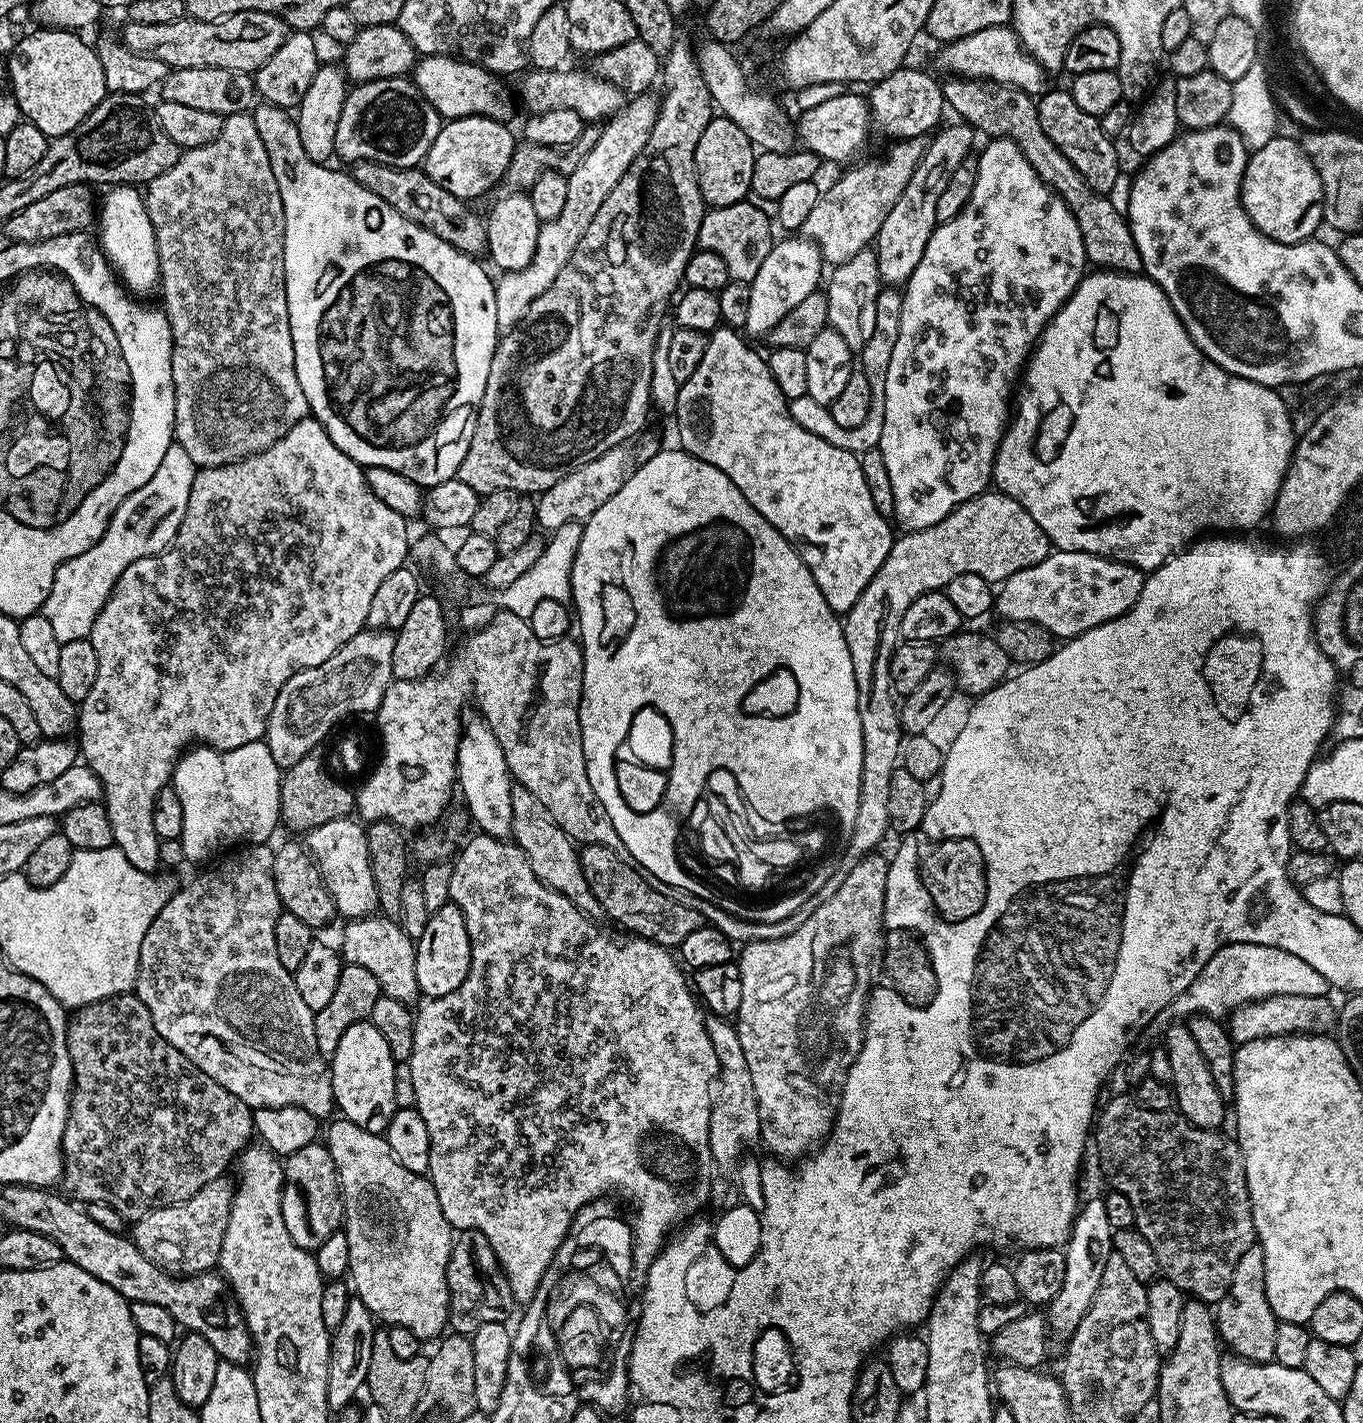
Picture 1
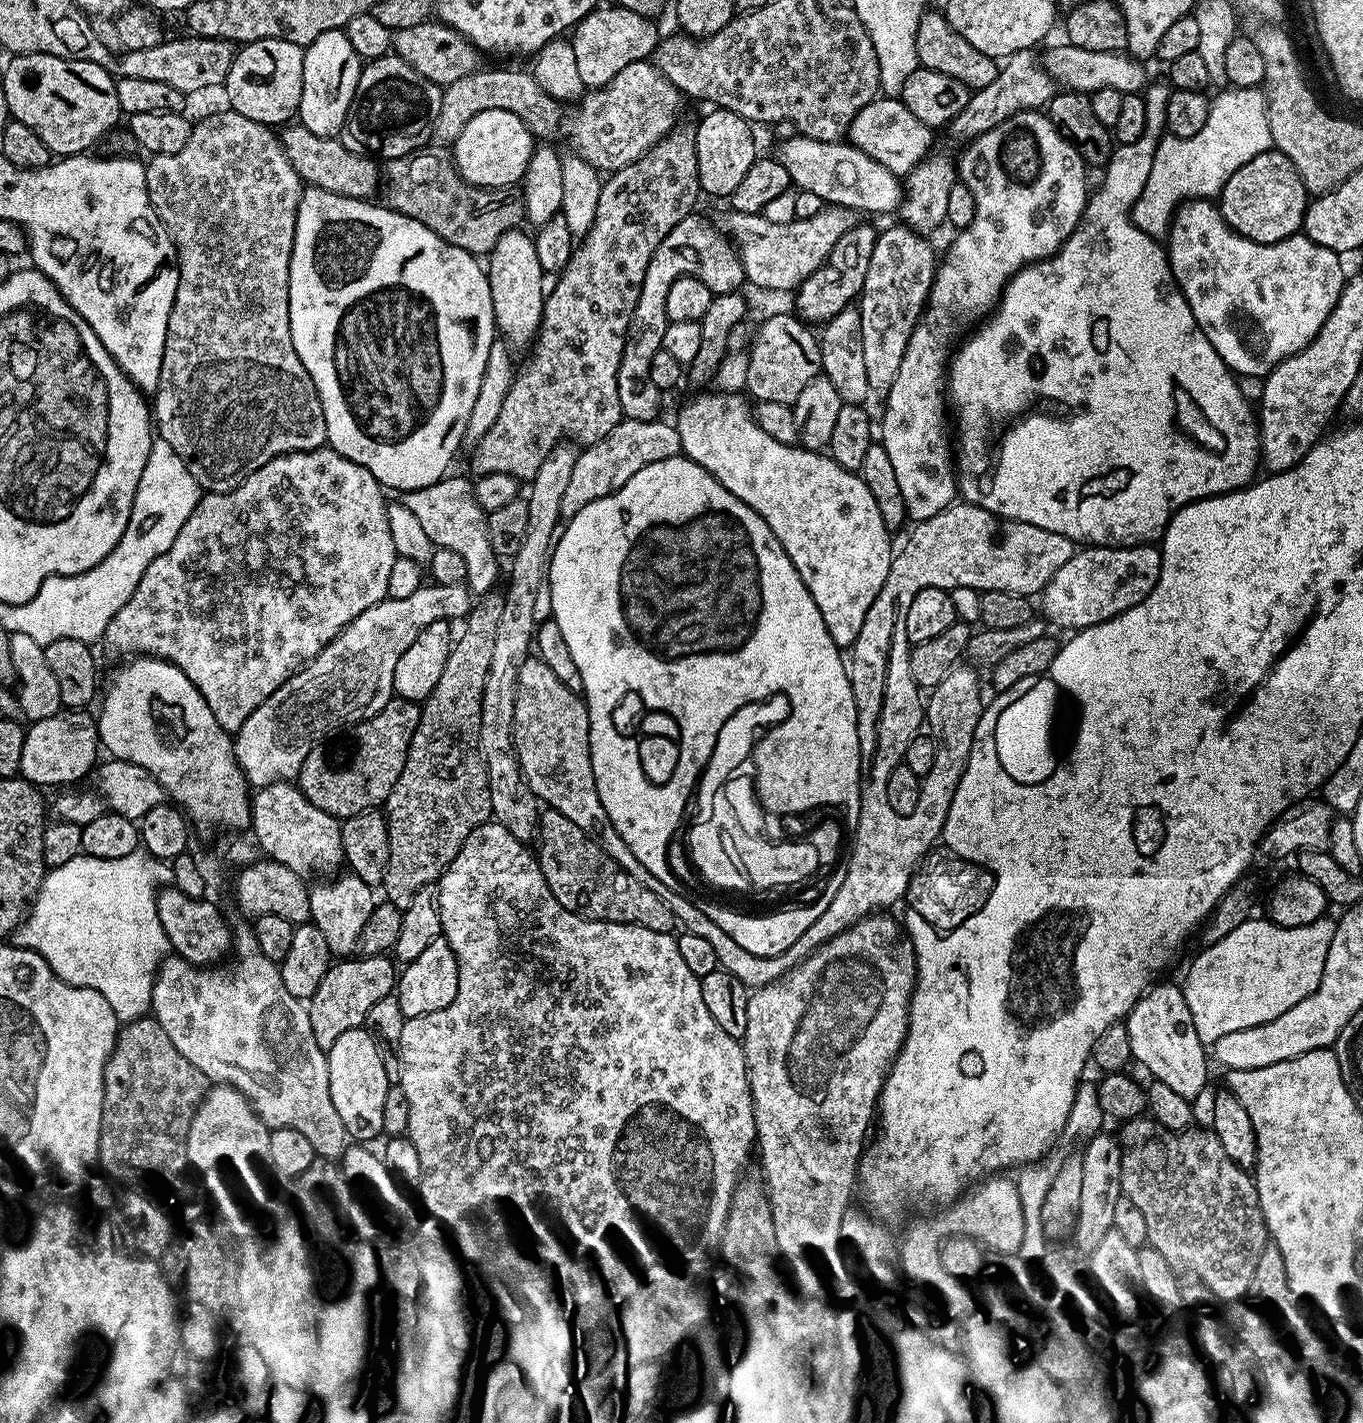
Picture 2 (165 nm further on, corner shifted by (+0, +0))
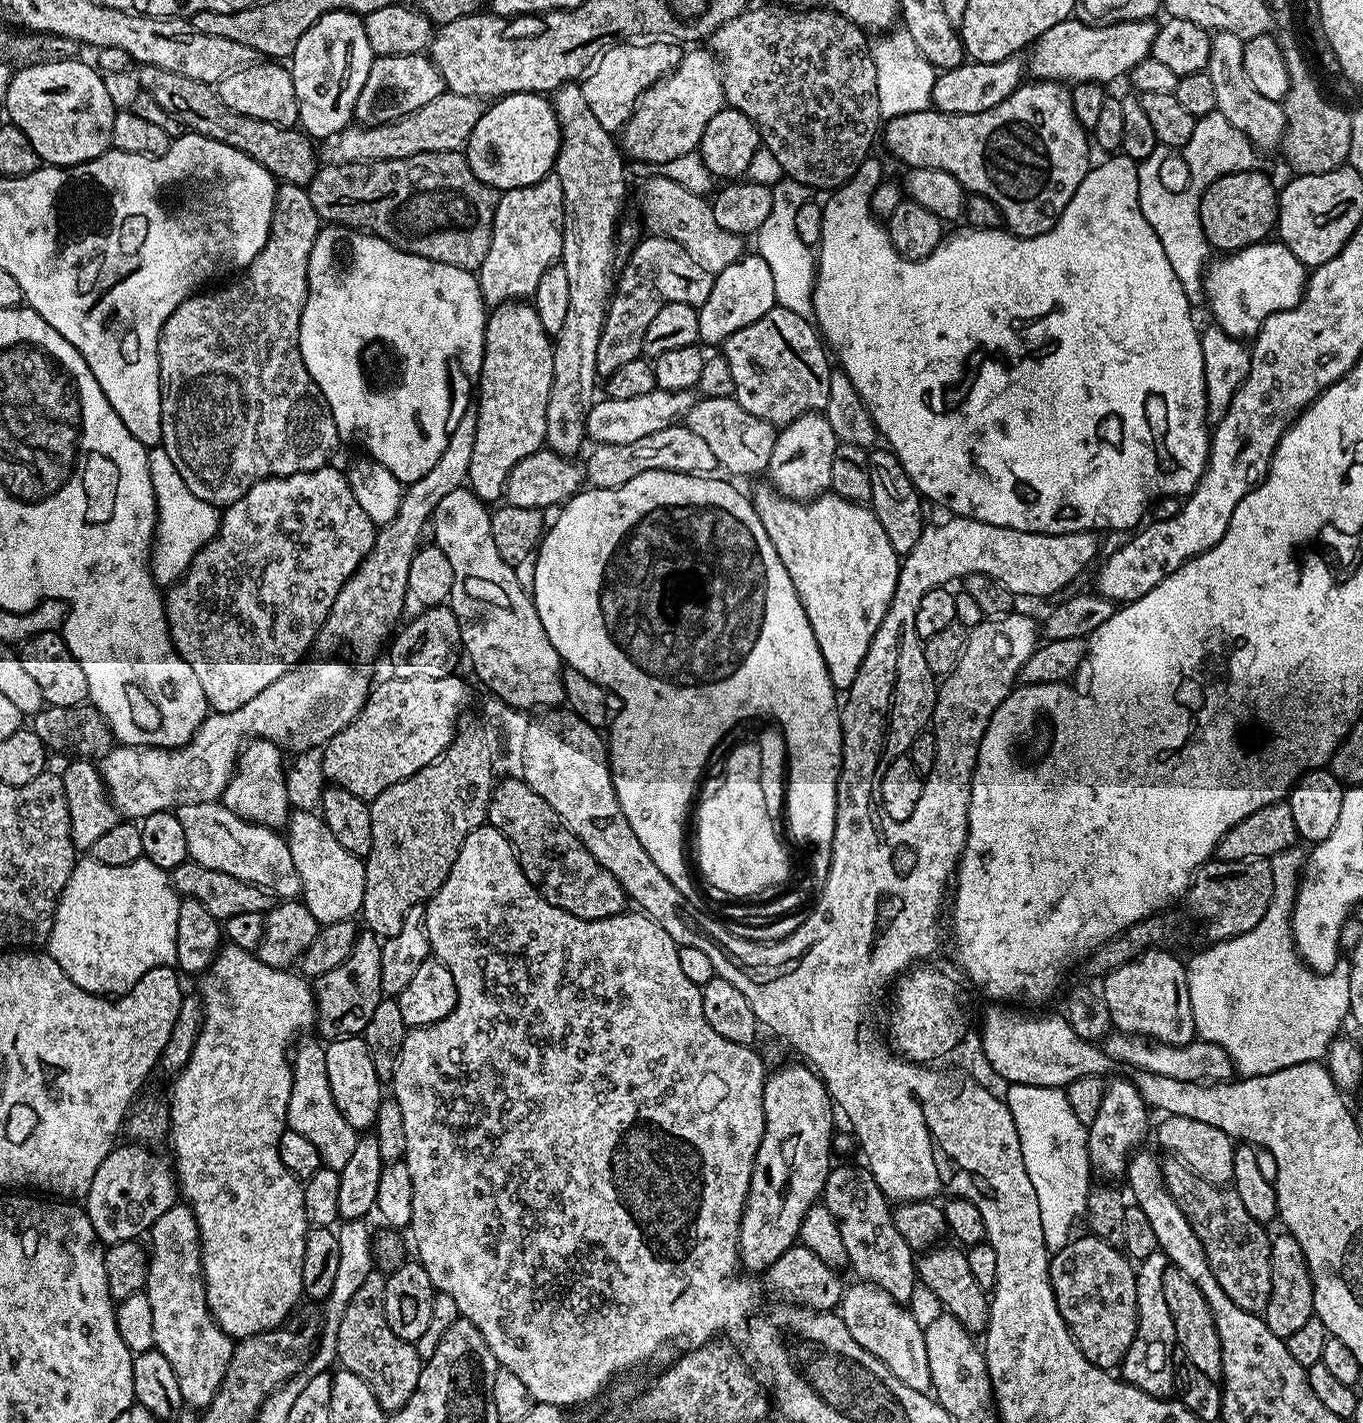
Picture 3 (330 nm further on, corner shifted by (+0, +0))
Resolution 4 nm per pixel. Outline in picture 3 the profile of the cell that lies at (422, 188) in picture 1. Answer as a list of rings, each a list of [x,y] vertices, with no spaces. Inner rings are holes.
[[[220,96],[216,104],[200,104],[200,128],[197,133],[226,146],[234,146],[234,150],[242,150],[242,154],[254,158],[254,162],[271,172],[277,181],[306,186],[316,176],[318,161],[312,149],[313,141],[303,131],[295,127],[283,128],[274,122],[262,122],[258,118],[246,118],[246,114],[230,110]]]

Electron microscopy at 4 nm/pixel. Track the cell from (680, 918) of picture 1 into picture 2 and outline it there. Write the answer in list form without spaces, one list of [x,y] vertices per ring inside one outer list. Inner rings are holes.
[[[545,807],[540,814],[539,840],[538,859],[546,886],[550,886],[550,894],[554,894],[566,910],[585,916],[587,920],[637,924],[646,930],[659,932],[673,931],[674,917],[670,906],[666,906],[658,894],[642,886],[634,874],[618,866],[618,862],[606,855],[582,829],[574,826],[566,814]]]

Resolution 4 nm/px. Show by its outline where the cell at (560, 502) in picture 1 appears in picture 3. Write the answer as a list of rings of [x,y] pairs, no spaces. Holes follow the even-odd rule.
[[[683,423],[672,424],[666,430],[654,430],[654,434],[638,438],[638,442],[598,444],[591,450],[593,452],[588,456],[588,464],[585,463],[583,469],[587,483],[593,488],[617,488],[646,470],[670,470],[691,476],[707,476],[718,468],[710,446],[706,446],[706,441],[698,438],[698,434],[694,434],[694,430]]]

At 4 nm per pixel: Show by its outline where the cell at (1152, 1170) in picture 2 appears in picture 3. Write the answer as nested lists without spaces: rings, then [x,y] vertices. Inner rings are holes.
[[[1175,1158],[1165,1159],[1162,1167],[1166,1186],[1178,1206],[1182,1206],[1182,1214],[1186,1214],[1190,1226],[1194,1226],[1194,1234],[1198,1234],[1198,1242],[1202,1242],[1202,1250],[1206,1250],[1206,1258],[1210,1262],[1210,1270],[1214,1270],[1214,1278],[1218,1278],[1218,1286],[1230,1294],[1230,1302],[1234,1302],[1234,1306],[1242,1306],[1242,1310],[1247,1312],[1263,1313],[1270,1298],[1272,1242],[1269,1229],[1250,1218],[1246,1206],[1242,1206],[1242,1198],[1238,1198],[1231,1187],[1198,1178]]]

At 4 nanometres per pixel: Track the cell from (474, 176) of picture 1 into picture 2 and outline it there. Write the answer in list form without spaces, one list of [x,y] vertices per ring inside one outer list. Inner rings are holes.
[[[482,110],[482,114],[466,122],[450,151],[464,180],[480,188],[512,188],[523,181],[533,147],[532,132],[518,114],[510,114],[510,110]]]

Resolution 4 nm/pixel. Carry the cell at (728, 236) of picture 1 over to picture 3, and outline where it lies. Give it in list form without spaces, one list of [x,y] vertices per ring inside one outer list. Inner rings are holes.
[[[653,234],[645,235],[645,237],[645,240],[633,250],[628,265],[621,272],[619,269],[614,291],[611,293],[604,313],[604,325],[602,334],[598,338],[596,358],[596,374],[600,378],[607,378],[610,374],[614,374],[614,370],[618,370],[618,366],[626,366],[626,362],[635,360],[641,355],[642,336],[654,316],[658,314],[662,302],[669,298],[678,303],[692,302],[696,300],[695,296],[703,298],[712,289],[713,277],[701,269],[675,241]]]

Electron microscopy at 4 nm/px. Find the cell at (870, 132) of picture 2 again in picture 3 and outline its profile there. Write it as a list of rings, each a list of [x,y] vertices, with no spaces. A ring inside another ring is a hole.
[[[1055,80],[1021,83],[1010,98],[978,114],[946,114],[929,110],[895,116],[883,125],[882,144],[883,140],[902,163],[908,164],[909,169],[946,170],[954,174],[969,193],[990,198],[1003,214],[1007,231],[1015,236],[1046,234],[1046,230],[1054,227],[1090,167],[1090,136],[1074,114],[1072,88]]]

